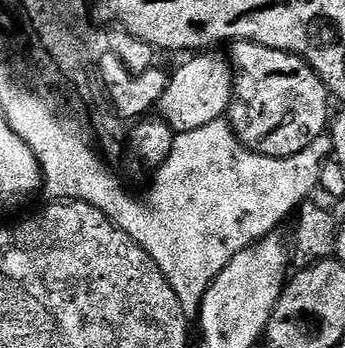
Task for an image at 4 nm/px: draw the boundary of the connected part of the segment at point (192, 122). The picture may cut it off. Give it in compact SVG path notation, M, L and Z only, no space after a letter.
M204 52L192 56L175 71L171 71L168 87L160 100L159 117L177 134L194 132L194 128L202 128L211 122L219 122L228 113L232 102L232 67L220 58L211 58L211 53Z

